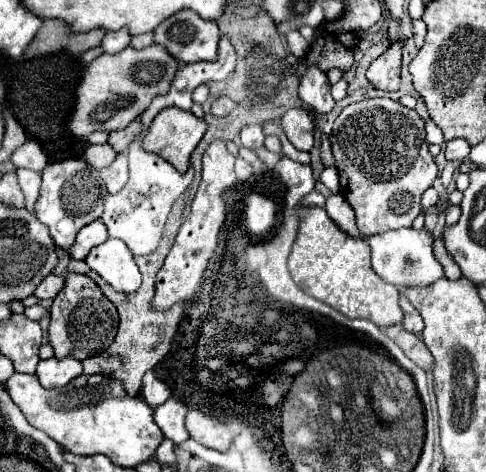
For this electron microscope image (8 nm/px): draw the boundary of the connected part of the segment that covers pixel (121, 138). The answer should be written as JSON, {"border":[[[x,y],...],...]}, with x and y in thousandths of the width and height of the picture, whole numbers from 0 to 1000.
{"border":[[[276,252],[263,269],[255,269],[255,273],[247,273],[247,278],[230,278],[226,282],[226,290],[222,290],[222,303],[243,320],[243,324],[251,324],[251,320],[259,320],[259,311],[288,286],[288,252]]]}

